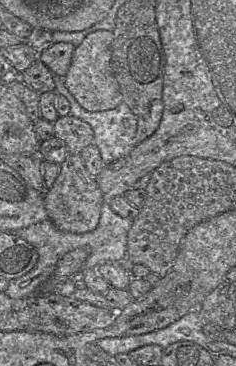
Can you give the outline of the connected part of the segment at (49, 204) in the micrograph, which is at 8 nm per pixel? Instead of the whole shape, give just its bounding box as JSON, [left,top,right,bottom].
[43,154,104,233]

